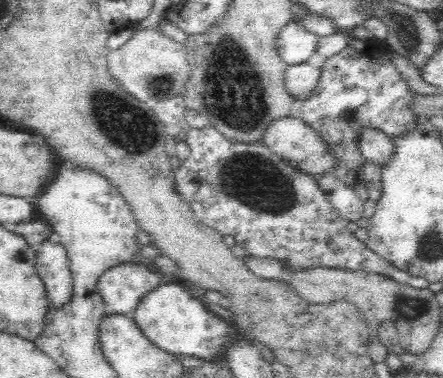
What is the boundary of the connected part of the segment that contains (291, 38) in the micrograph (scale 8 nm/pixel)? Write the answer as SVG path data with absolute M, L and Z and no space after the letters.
M291 21L275 39L278 55L287 67L306 63L316 53L319 38L298 22Z

